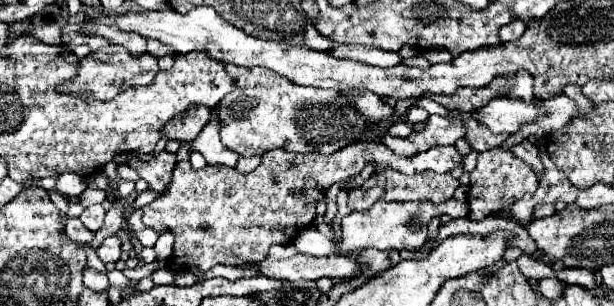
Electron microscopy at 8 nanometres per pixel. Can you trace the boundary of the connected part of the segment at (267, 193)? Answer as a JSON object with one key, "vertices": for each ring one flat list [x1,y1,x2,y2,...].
{"vertices":[[355,142,333,154,299,154,275,148,263,154,261,164,249,174,223,166,193,170,189,160,185,160,177,162,167,192,155,202,143,206,143,224,153,228,157,234,171,232,175,236,173,254,169,258,173,272,185,272,191,266,201,272,213,268,215,264,239,266,239,260,243,260,243,264,255,264,267,256,267,248,275,244,293,244,295,238,313,224,317,212,315,202,307,202,307,178,313,178,317,190,325,192,335,182,343,182,349,176,359,174,367,160,375,162,375,170,395,168,407,176,413,176,423,170,451,172,463,162,463,156,455,150,455,146,435,146,427,152,419,152,419,156,411,156,411,160,403,160,403,156,395,156,395,152,391,152,385,144]]}

